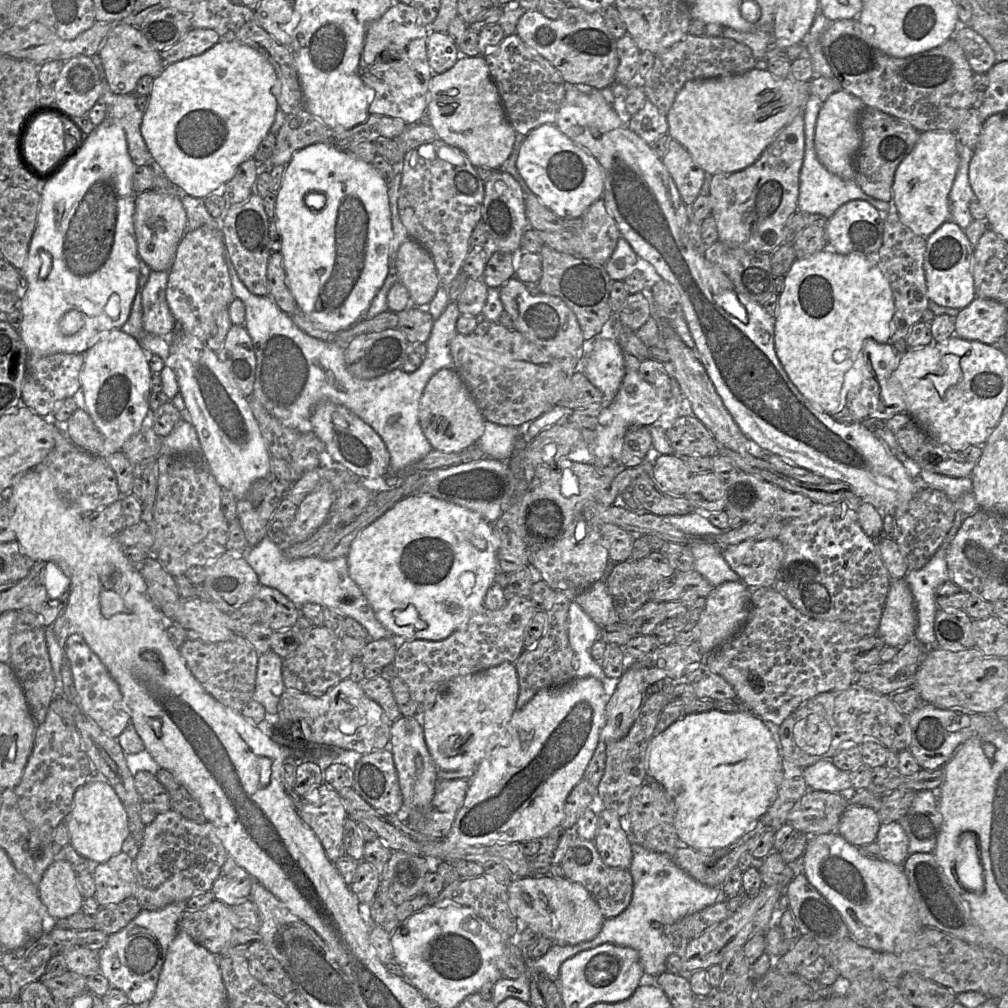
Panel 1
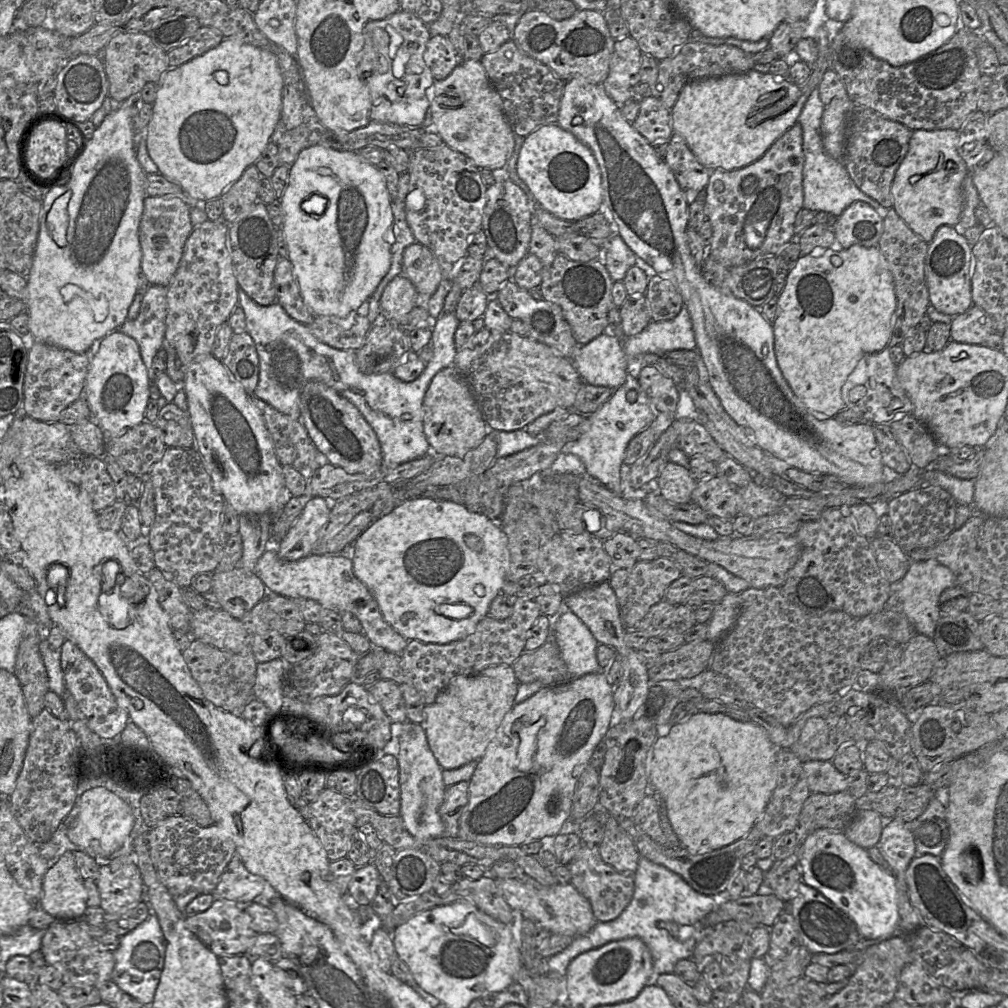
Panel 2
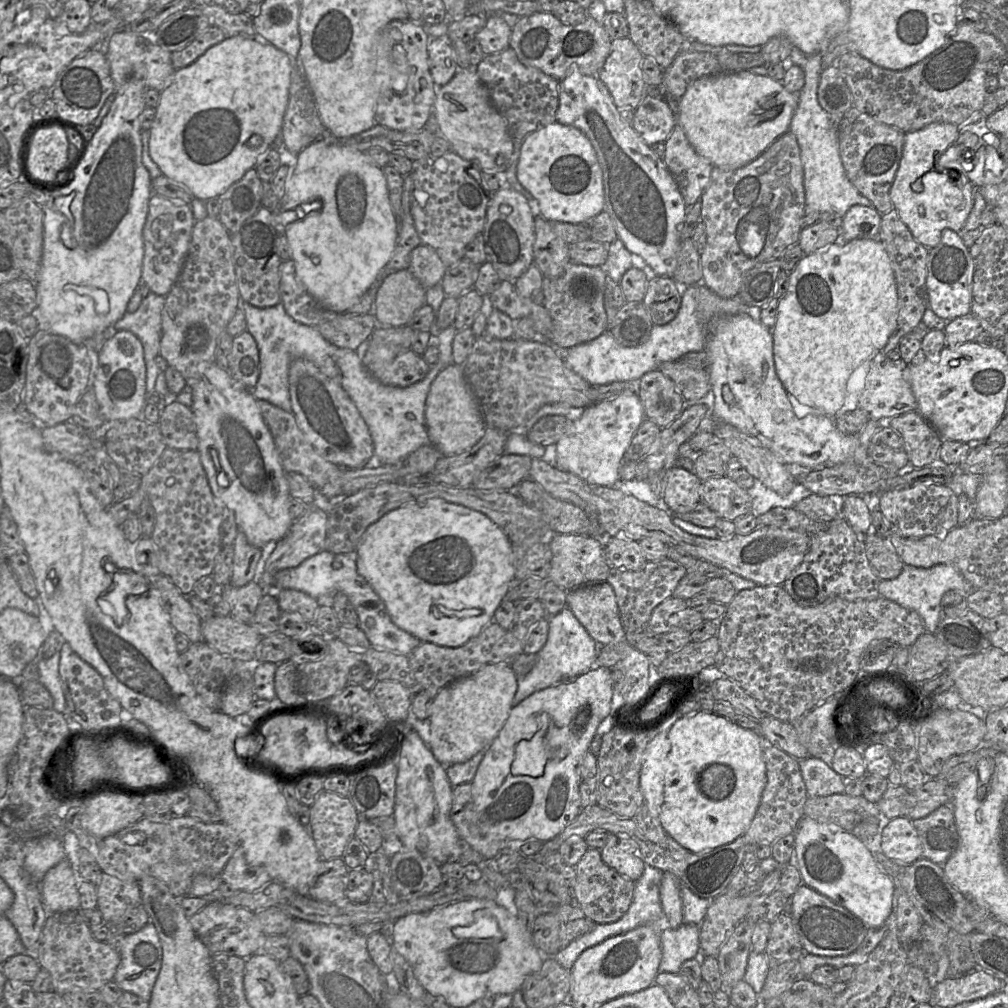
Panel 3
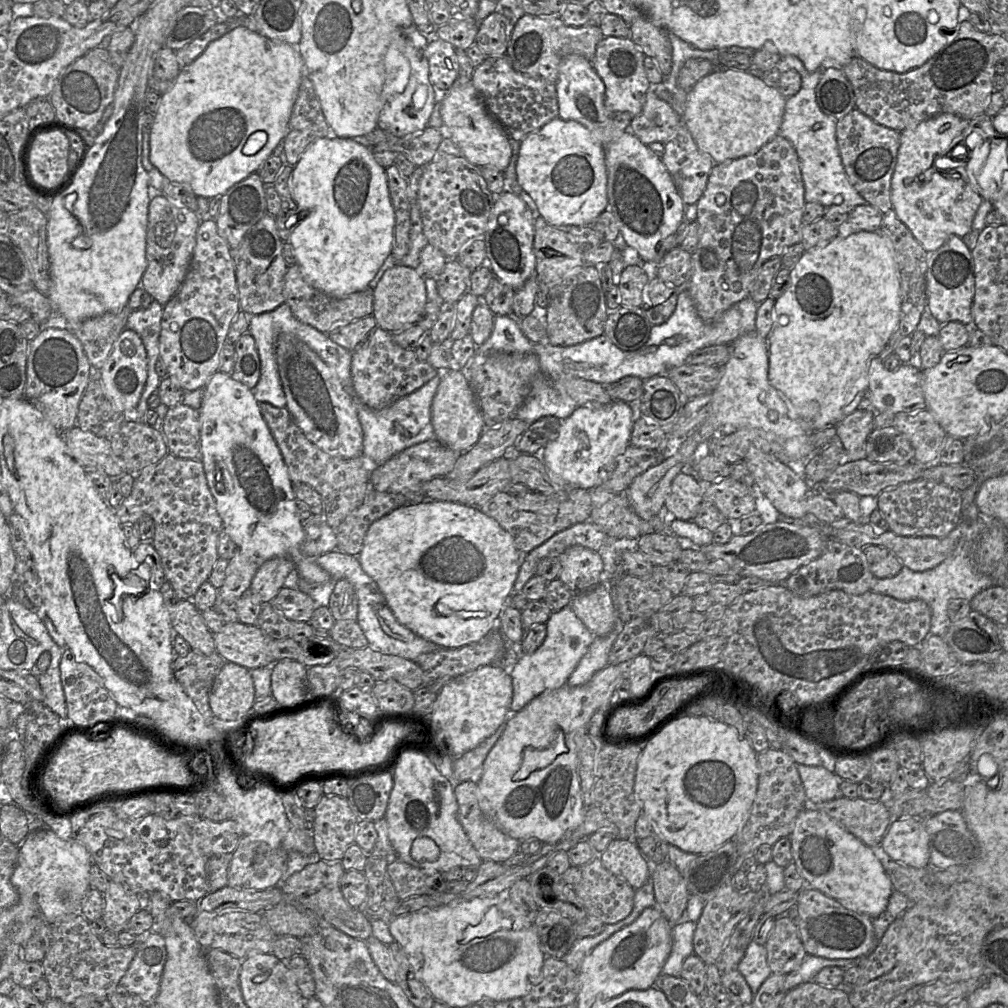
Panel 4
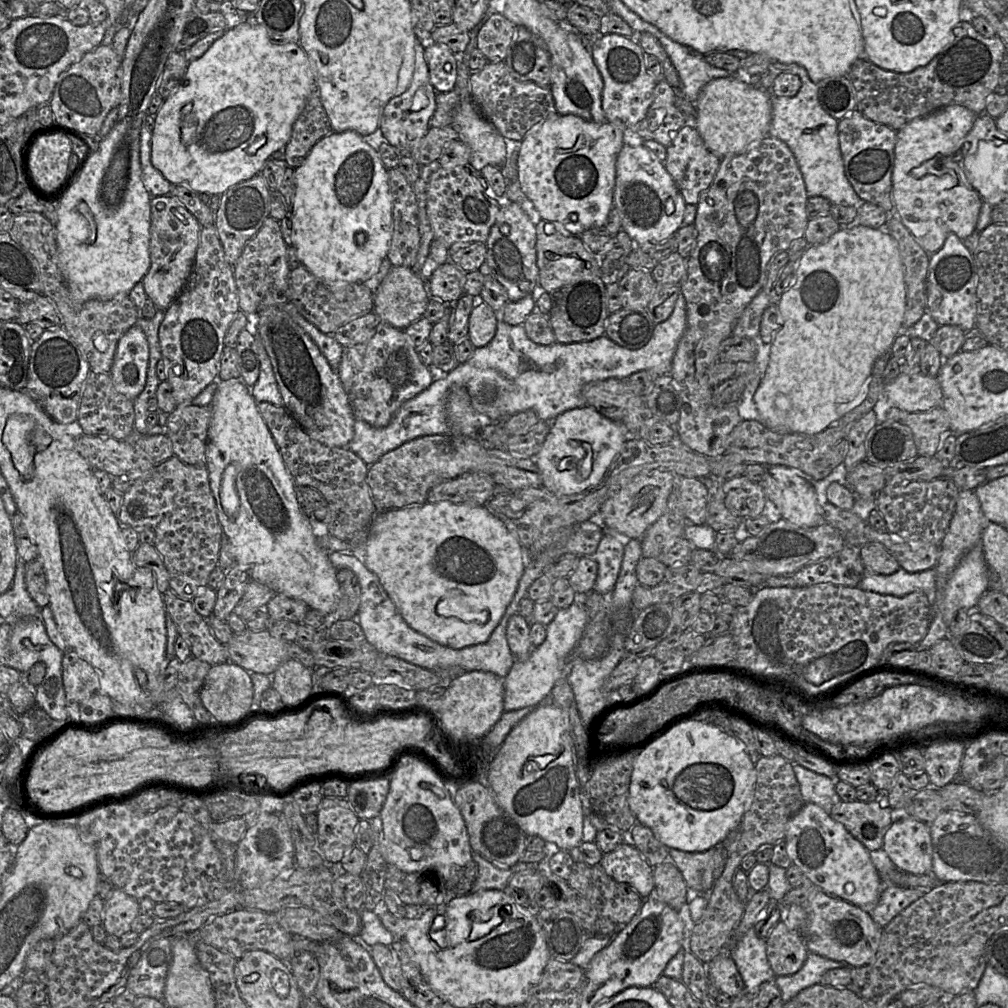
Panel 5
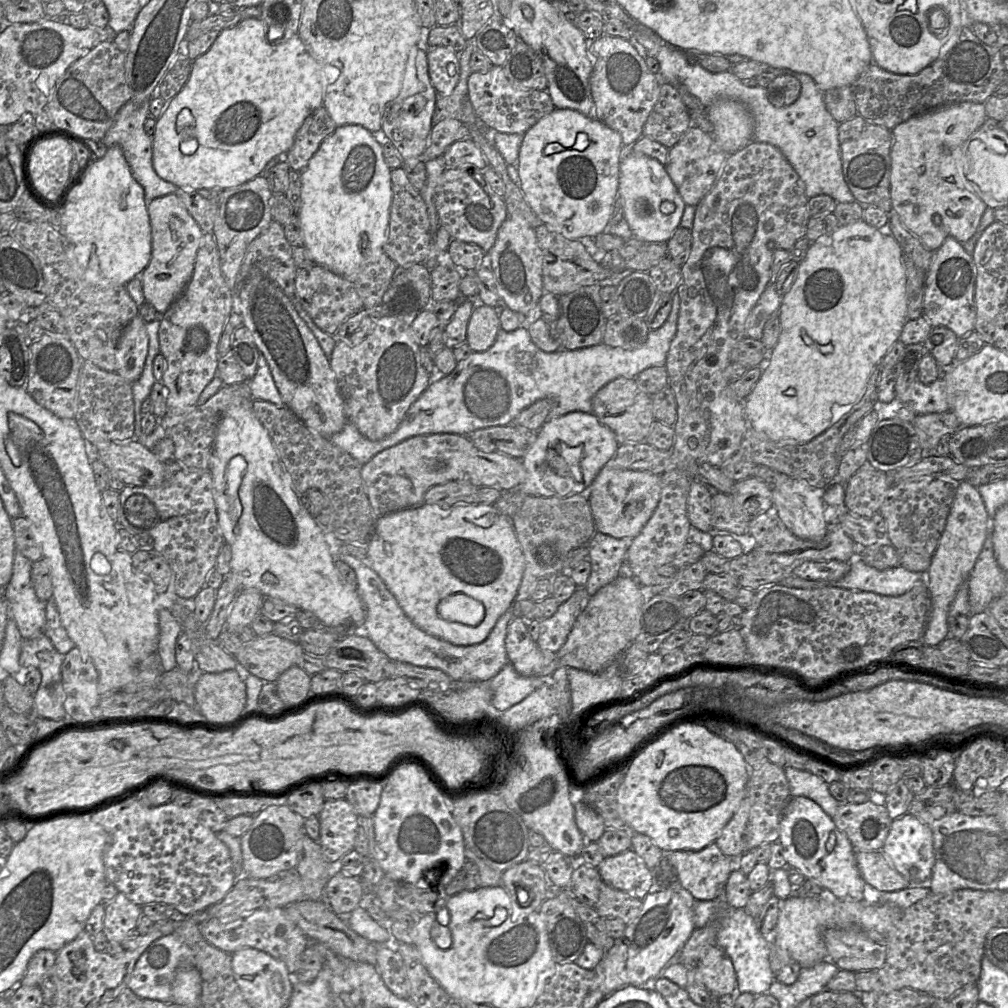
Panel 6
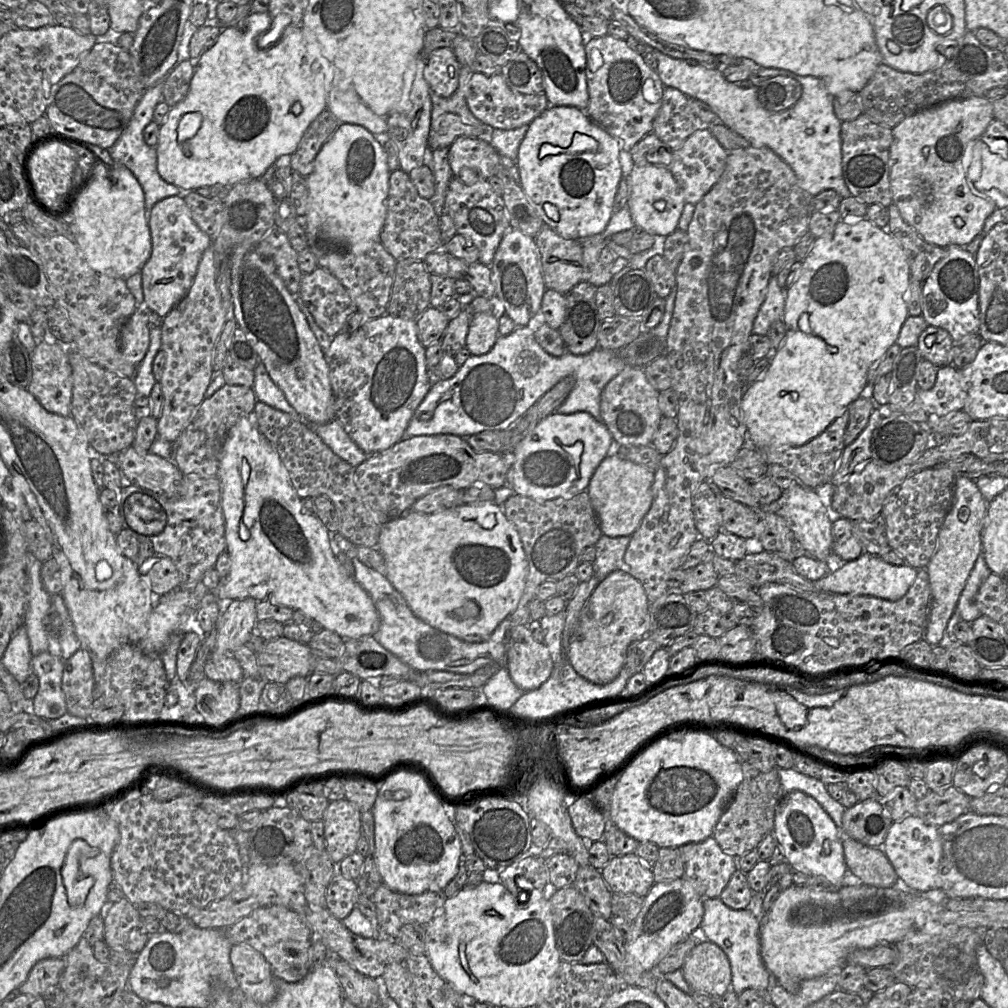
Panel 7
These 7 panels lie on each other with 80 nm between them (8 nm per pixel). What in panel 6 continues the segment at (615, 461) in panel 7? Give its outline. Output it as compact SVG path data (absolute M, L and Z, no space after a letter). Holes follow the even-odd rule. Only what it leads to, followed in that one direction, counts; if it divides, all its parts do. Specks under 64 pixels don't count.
M605 465L590 485L589 503L597 532L616 539L635 538L654 513L660 492L660 475Z

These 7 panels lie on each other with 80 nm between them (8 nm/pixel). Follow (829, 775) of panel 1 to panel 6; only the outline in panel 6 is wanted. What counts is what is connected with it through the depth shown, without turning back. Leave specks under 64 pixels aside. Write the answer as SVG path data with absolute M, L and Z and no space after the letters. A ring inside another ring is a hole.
M786 766L784 772L791 797L803 796L813 800L833 819L840 803L829 792L829 784L806 770Z

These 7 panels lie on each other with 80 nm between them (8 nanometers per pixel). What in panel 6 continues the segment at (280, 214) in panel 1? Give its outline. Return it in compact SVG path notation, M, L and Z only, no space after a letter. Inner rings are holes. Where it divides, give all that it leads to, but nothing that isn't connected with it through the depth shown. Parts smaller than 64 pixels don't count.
M361 125L338 126L321 142L306 168L300 172L301 207L298 217L303 232L303 246L314 264L338 275L348 276L357 271L372 251L383 250L388 236L392 202L390 172L382 145ZM362 234L366 234L369 239L368 246L364 248L361 248L360 243Z

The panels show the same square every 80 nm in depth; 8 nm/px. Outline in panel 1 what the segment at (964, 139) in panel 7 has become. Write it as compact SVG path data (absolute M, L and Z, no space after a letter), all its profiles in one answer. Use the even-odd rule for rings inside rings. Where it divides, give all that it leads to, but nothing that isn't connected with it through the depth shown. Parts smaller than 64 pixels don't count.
M919 132L914 148L896 169L891 202L900 220L915 234L927 238L950 220L949 193L958 165L956 133Z

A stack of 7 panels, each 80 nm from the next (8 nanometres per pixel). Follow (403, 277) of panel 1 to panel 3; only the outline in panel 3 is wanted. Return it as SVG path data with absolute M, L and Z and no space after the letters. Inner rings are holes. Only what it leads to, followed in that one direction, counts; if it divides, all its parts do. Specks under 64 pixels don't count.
M420 244L411 251L409 270L426 289L441 283L446 268L429 245Z

